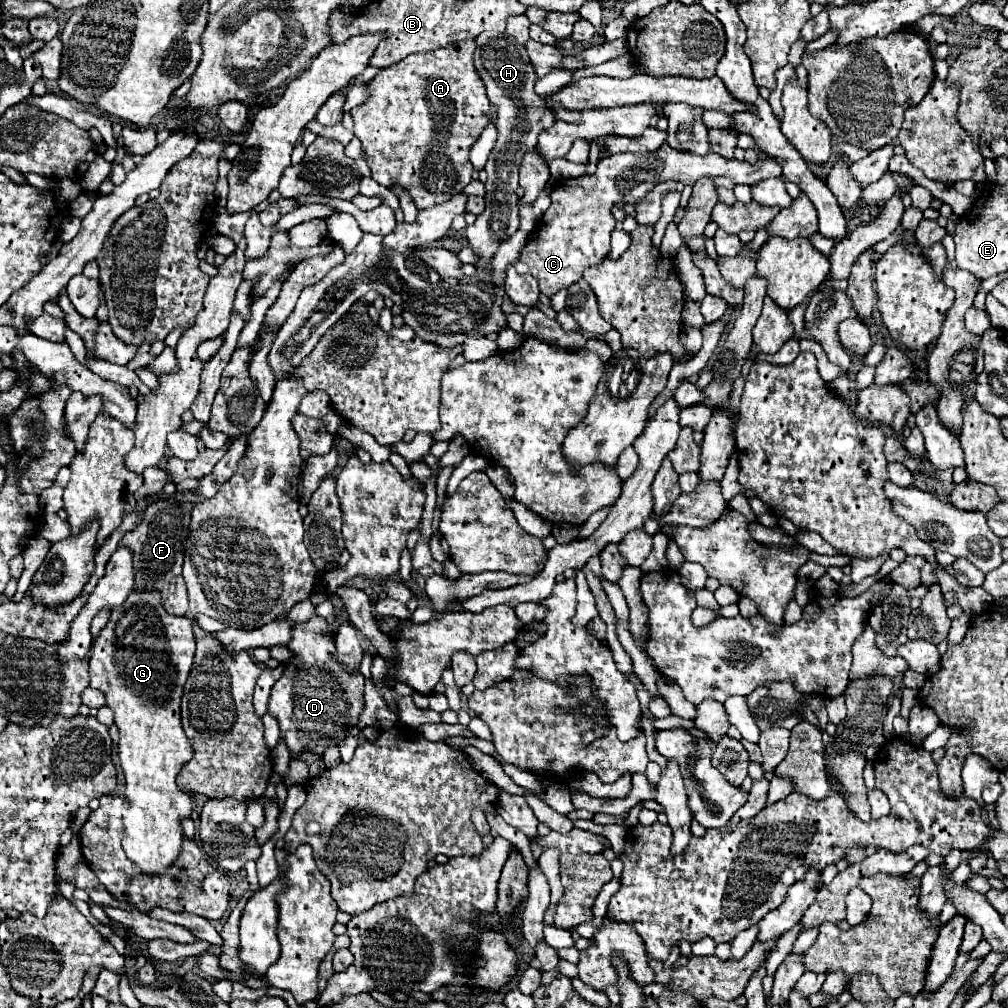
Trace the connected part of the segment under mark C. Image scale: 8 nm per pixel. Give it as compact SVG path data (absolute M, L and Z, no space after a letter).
M667 141L663 143L663 147L659 147L659 151L617 153L611 157L603 157L597 163L595 175L591 175L589 187L581 187L581 183L577 187L575 183L567 181L551 191L551 207L545 211L545 215L529 235L513 267L521 275L533 275L539 283L539 291L551 297L557 291L567 289L575 281L579 281L587 267L601 263L603 257L609 253L609 235L615 229L615 217L611 215L613 205L623 207L625 201L635 203L663 181L681 181L685 185L693 185L705 175L723 175L733 179L735 183L753 185L767 177L781 177L781 167L769 157L761 157L753 165L749 161L723 159L713 151L709 151L707 155L693 155L689 151L673 149Z

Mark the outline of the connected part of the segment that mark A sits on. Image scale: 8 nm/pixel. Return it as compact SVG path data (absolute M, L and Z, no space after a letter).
M465 39L463 43L449 43L439 51L409 55L399 63L385 67L371 81L369 99L363 105L351 109L351 117L355 121L353 133L361 141L371 177L383 187L391 187L395 183L401 185L413 197L417 209L427 209L451 199L471 181L471 143L479 139L479 131L483 131L483 127L487 127L491 121L491 103L487 99L483 81L473 67L473 51L475 41Z

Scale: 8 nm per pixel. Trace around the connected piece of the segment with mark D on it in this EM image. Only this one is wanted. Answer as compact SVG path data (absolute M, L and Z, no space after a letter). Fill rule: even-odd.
M313 617L307 623L299 623L293 629L293 639L289 649L295 651L283 675L277 679L269 699L269 713L279 721L281 735L293 757L303 751L323 753L331 743L337 745L345 739L347 731L357 731L355 725L363 711L363 687L365 679L361 673L347 673L341 663L337 663L331 653L335 651L335 641L323 635L327 621L323 617ZM325 733L333 733L333 739Z

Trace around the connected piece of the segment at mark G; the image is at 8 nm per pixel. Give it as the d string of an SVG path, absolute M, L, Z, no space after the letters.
M133 591L121 607L111 611L109 625L99 633L93 647L93 657L89 661L89 687L99 689L107 697L107 705L115 713L115 725L119 727L119 761L127 779L127 811L123 815L125 823L125 837L123 849L127 857L145 871L163 873L167 871L181 851L181 817L191 815L191 797L183 793L175 777L181 767L193 757L191 741L187 739L181 727L181 693L185 679L193 665L195 655L195 637L193 637L193 623L189 617L175 617L169 615L163 605L159 593L137 593Z

